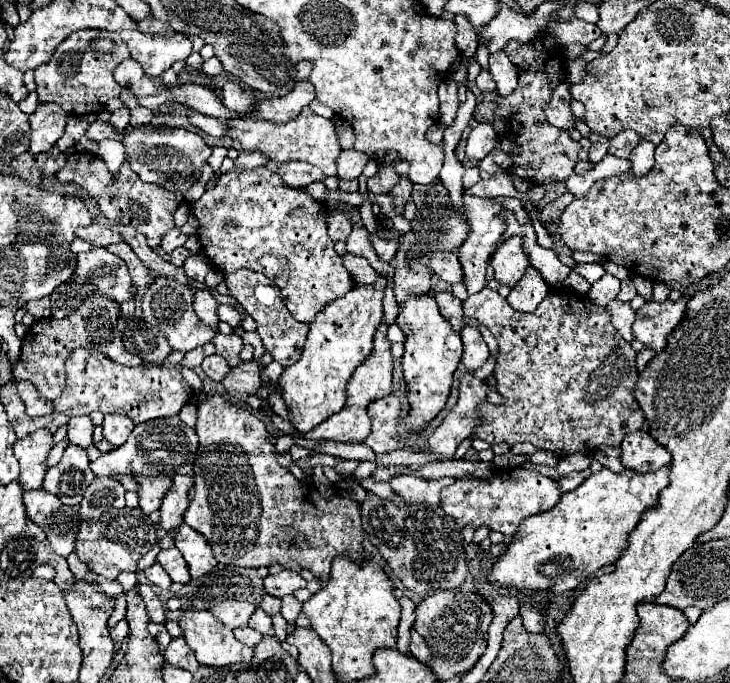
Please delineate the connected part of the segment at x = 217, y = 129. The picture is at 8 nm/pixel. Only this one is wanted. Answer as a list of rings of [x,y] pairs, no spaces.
[[[188,109],[188,121],[212,137],[224,137],[228,133],[226,123],[220,123],[214,117],[208,117],[202,113],[194,113],[194,109]]]

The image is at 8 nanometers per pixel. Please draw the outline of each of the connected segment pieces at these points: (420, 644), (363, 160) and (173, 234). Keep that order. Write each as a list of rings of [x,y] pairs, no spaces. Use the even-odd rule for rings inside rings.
[[[414,629],[410,631],[410,635],[412,635],[412,641],[410,641],[410,653],[412,653],[414,657],[418,657],[418,661],[428,663],[428,661],[432,659],[432,655],[430,655],[430,651],[428,651],[426,641],[424,641]]]
[[[354,149],[342,151],[336,159],[338,177],[340,179],[358,179],[368,161],[370,161],[370,157],[366,153],[360,153],[360,151],[354,151]]]
[[[174,227],[174,229],[170,229],[166,235],[164,235],[164,239],[162,239],[162,249],[166,251],[166,253],[172,253],[176,247],[182,247],[184,243],[186,243],[186,235],[178,229],[178,227]]]

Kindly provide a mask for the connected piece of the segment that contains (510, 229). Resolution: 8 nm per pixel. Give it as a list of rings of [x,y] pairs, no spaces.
[[[504,211],[506,219],[506,233],[502,239],[520,235],[524,239],[524,251],[528,253],[530,265],[540,271],[540,275],[546,279],[548,285],[558,285],[564,283],[566,277],[570,275],[570,269],[558,259],[558,255],[552,249],[544,249],[536,243],[536,233],[532,225],[520,225],[514,217],[514,213]]]

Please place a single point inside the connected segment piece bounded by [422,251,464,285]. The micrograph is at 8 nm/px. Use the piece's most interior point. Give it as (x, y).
(446, 265)

